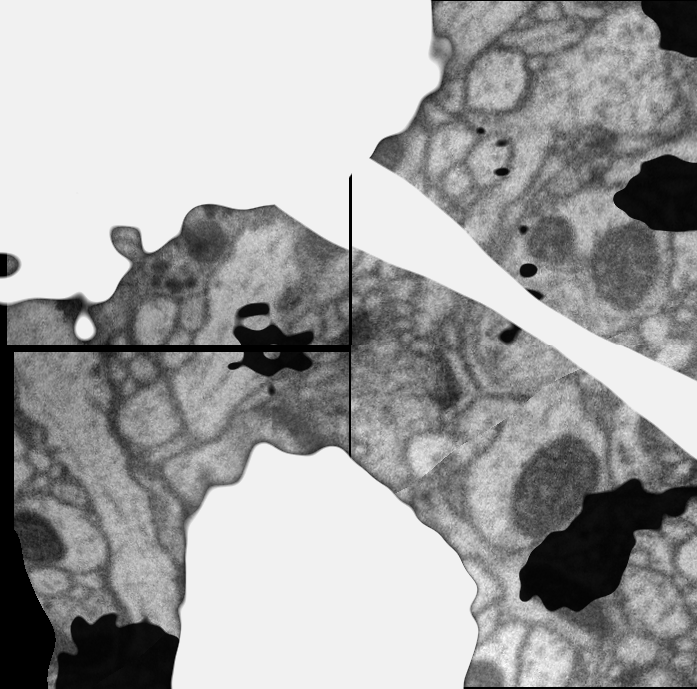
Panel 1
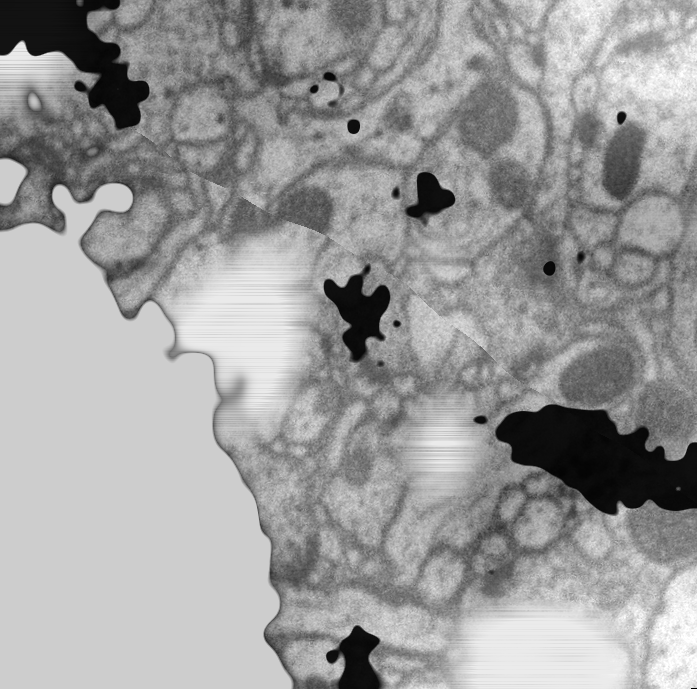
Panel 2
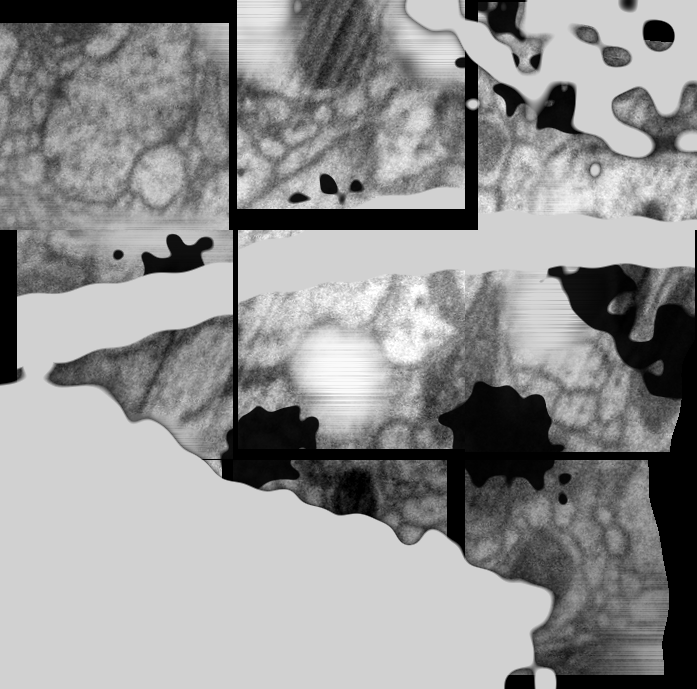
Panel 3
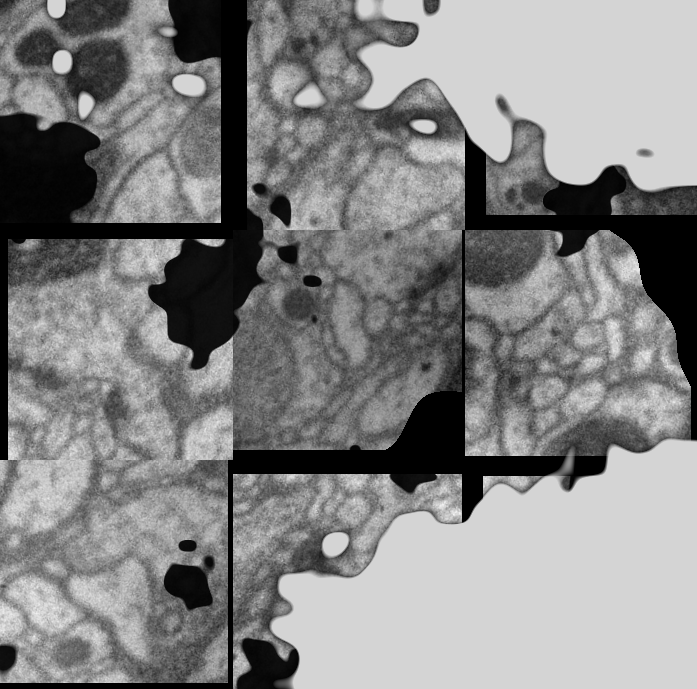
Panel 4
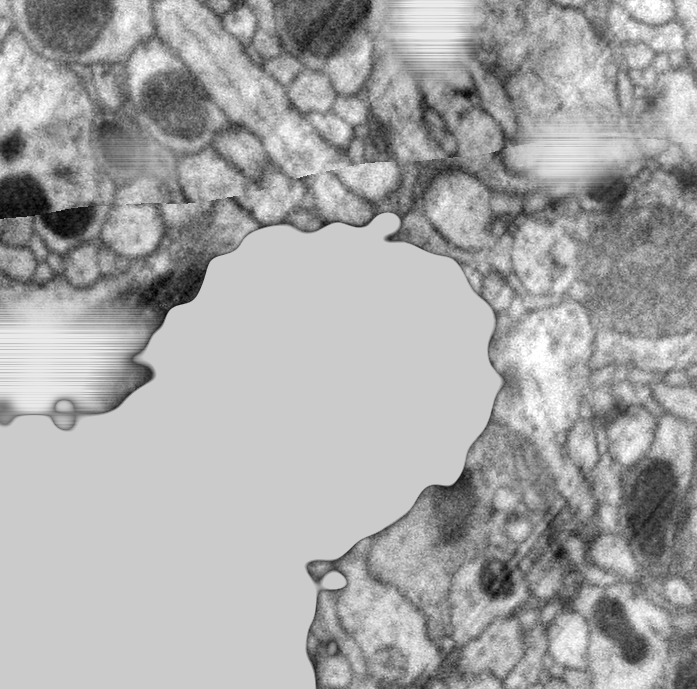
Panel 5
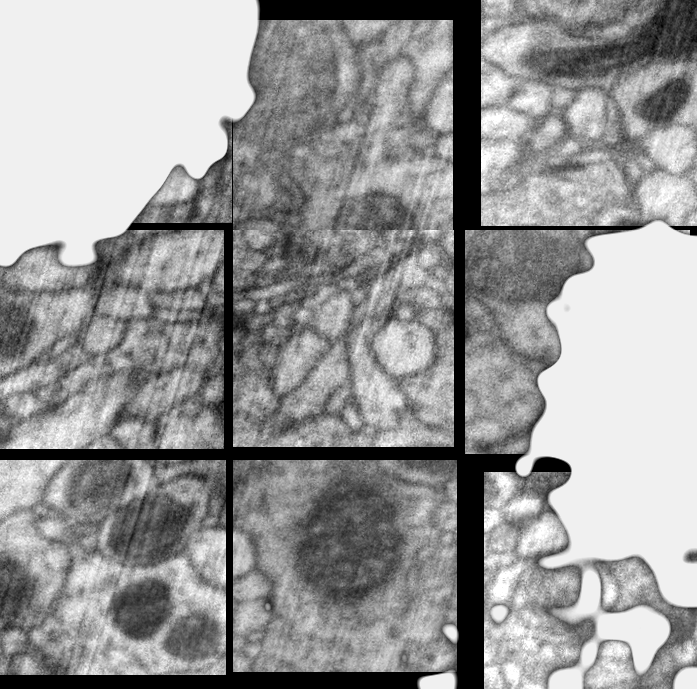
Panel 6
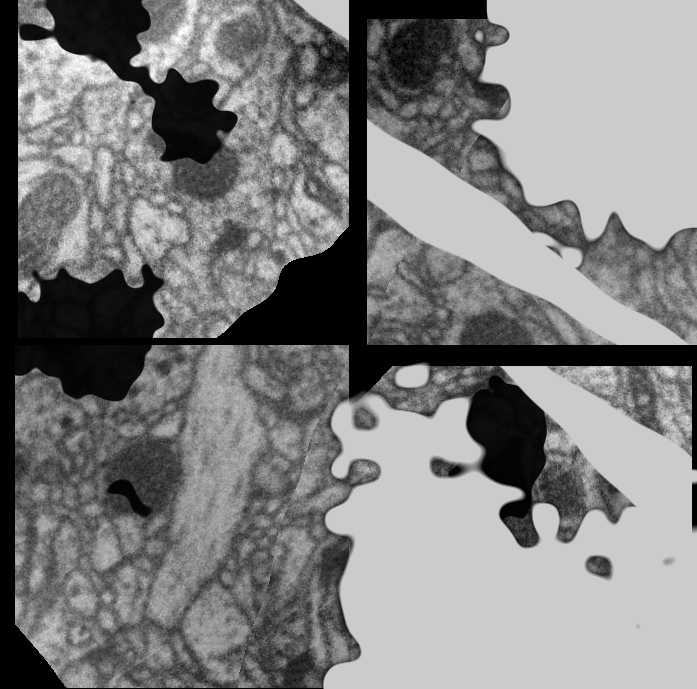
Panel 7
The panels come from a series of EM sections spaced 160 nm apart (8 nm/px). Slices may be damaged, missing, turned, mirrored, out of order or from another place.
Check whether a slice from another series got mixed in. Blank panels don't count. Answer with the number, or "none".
7

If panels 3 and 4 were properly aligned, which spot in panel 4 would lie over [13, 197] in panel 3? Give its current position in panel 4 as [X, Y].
[366, 332]

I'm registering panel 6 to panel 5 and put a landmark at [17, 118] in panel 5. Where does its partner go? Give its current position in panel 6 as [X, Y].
[108, 635]

